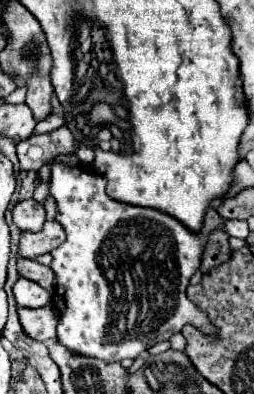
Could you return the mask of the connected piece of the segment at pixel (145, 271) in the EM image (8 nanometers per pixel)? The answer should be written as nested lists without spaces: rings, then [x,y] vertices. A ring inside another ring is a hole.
[[[50,161],[50,195],[56,199],[56,221],[62,225],[66,239],[58,249],[52,249],[52,265],[56,277],[56,297],[52,305],[58,311],[58,341],[70,351],[84,357],[98,357],[104,361],[136,359],[154,343],[170,341],[174,333],[180,333],[184,325],[200,329],[208,337],[218,337],[216,327],[208,321],[188,297],[186,287],[190,277],[198,271],[208,235],[222,225],[216,209],[208,209],[204,227],[200,233],[188,231],[180,221],[156,209],[144,209],[112,201],[106,195],[106,179],[96,171],[72,167]]]

